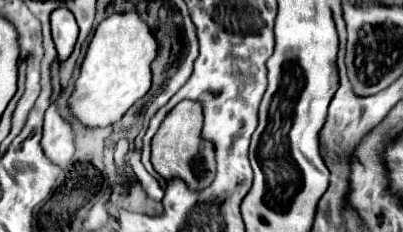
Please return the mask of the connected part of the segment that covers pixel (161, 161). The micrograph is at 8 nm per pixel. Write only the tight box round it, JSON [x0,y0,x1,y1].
[151,101,215,191]

